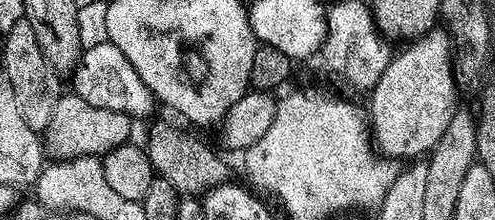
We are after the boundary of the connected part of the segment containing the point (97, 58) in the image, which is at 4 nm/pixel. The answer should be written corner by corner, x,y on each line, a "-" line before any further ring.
110,42
96,45
94,48
83,49
80,61
75,71
71,72
71,90
82,101
89,105
98,105
98,109
114,109
124,111
130,117
136,115
148,115
152,111
154,96
148,86
138,77
134,65
126,61
126,53
118,49

